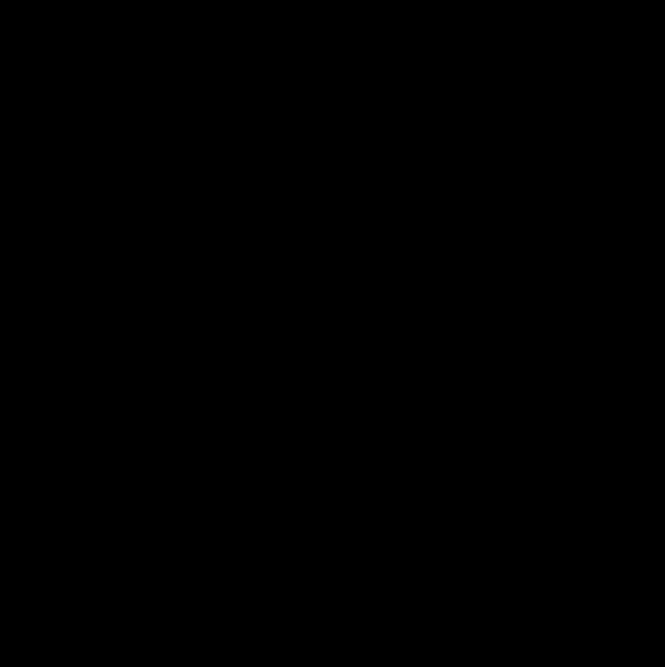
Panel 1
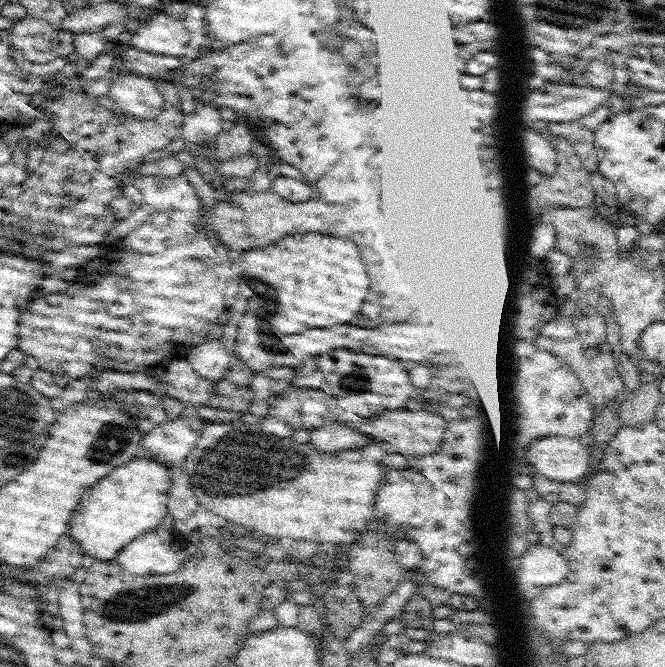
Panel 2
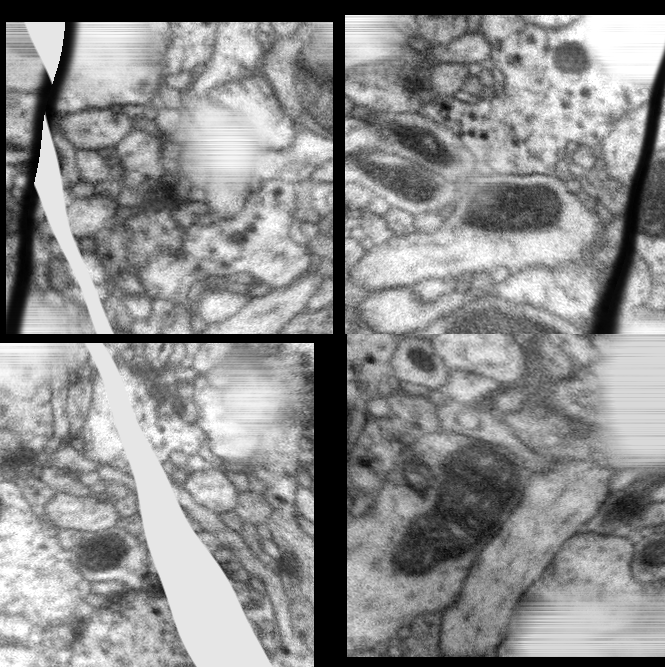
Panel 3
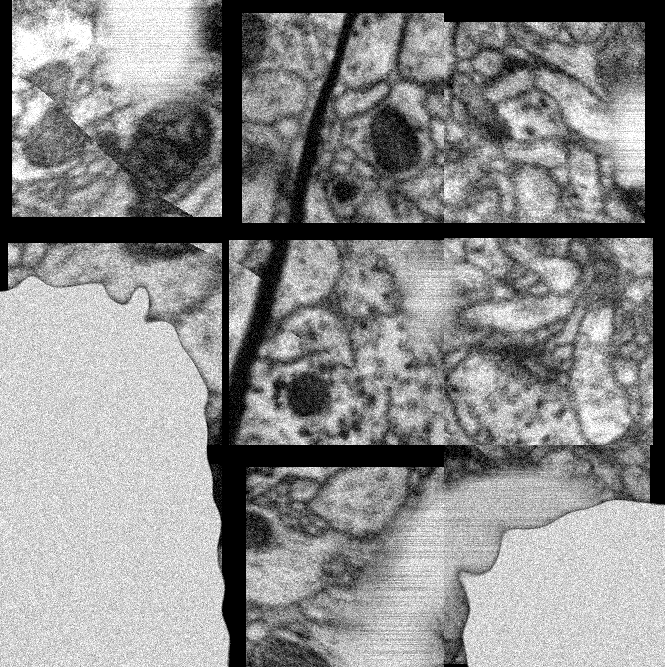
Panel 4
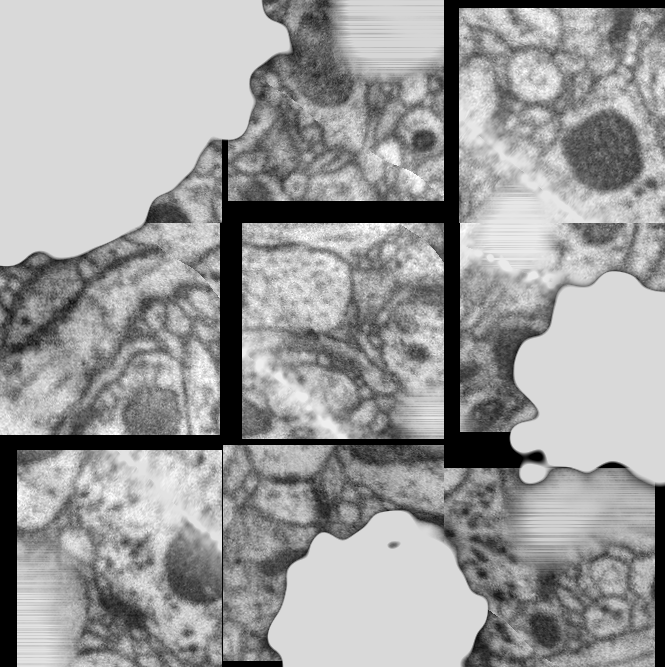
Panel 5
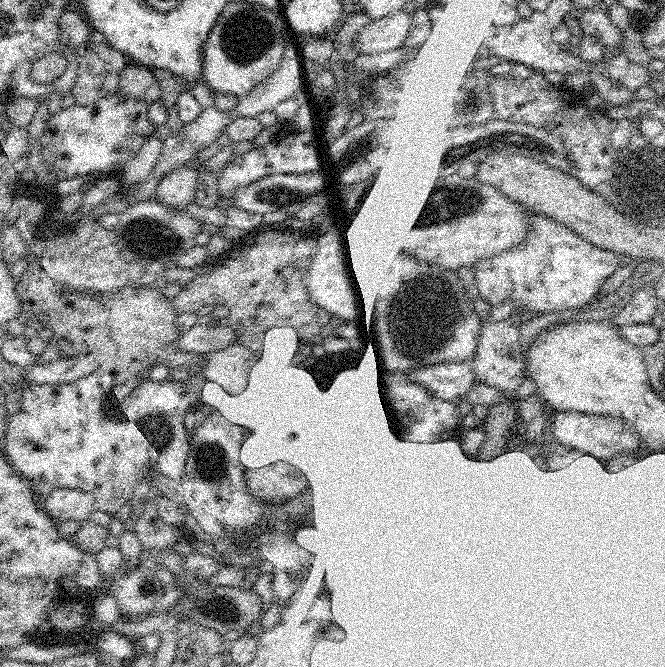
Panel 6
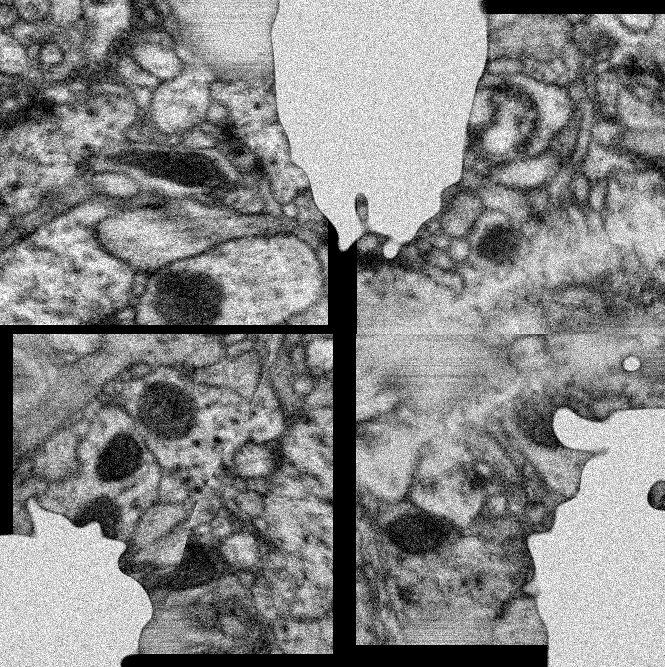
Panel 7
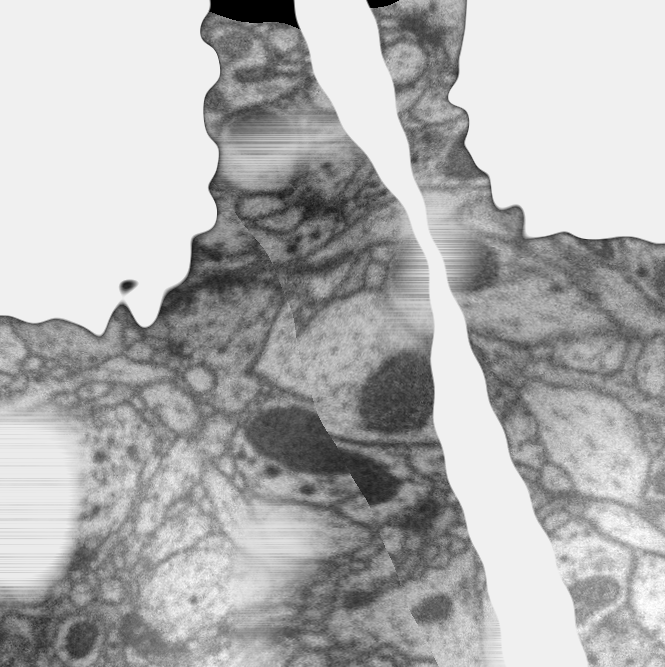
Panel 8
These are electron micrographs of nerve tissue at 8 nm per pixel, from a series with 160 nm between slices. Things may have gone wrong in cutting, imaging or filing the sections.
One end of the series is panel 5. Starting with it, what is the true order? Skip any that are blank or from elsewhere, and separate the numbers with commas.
5, 2, 7, 6, 8, 4, 3

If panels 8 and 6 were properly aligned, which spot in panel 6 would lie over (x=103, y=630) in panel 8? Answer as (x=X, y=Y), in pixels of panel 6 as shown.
(x=173, y=562)

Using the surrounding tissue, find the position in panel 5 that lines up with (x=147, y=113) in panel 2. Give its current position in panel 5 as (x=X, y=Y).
(x=145, y=295)

